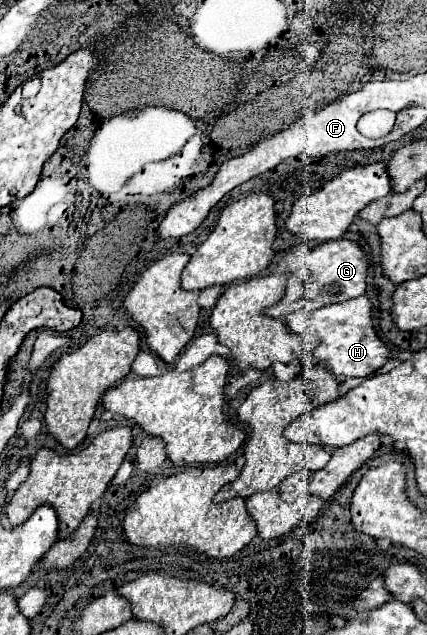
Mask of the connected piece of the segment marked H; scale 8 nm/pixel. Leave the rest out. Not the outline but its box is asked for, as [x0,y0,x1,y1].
[285,294,391,376]

